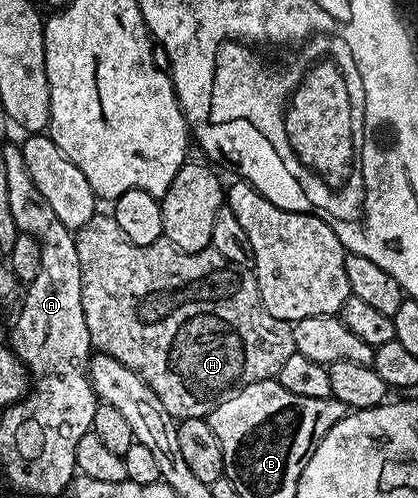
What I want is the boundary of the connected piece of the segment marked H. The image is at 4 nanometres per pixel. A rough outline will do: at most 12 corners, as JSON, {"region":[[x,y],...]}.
{"region":[[75,234],[92,347],[176,420],[278,379],[254,269]]}

